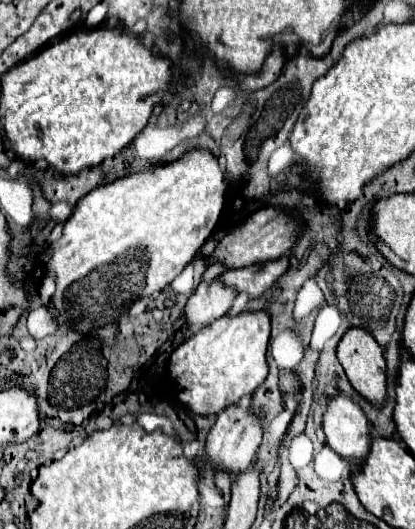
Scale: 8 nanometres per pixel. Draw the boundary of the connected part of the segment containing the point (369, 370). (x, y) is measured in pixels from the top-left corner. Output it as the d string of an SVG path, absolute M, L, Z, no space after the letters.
M352 327L344 333L338 343L338 361L344 367L344 373L352 387L370 403L382 405L386 399L386 361L382 357L382 347L364 327Z

